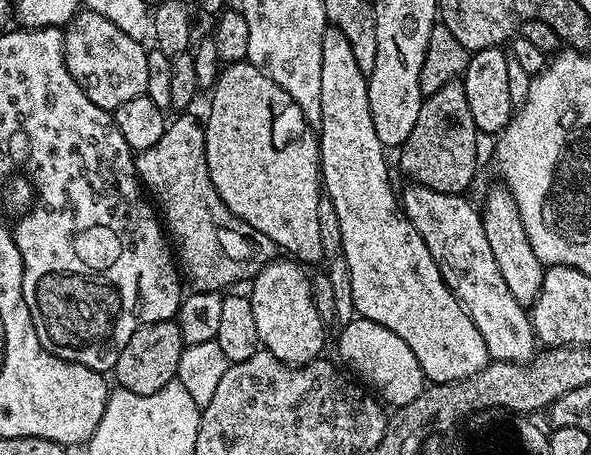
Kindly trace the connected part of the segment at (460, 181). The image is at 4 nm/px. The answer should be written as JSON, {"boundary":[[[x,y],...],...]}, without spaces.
{"boundary":[[[463,82],[447,83],[438,89],[438,93],[427,96],[418,109],[418,121],[414,121],[414,129],[410,129],[410,137],[406,137],[404,146],[399,148],[400,167],[409,175],[411,182],[434,189],[438,193],[464,195],[476,175],[476,139],[478,132],[474,125],[474,117],[470,117],[470,104],[466,101],[466,89]]]}

